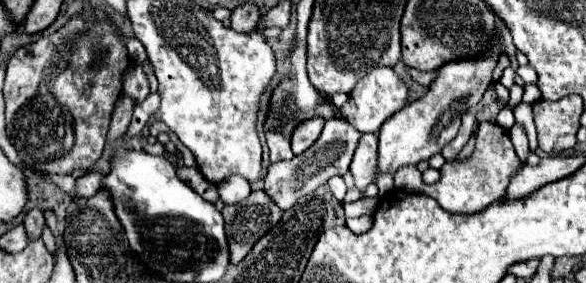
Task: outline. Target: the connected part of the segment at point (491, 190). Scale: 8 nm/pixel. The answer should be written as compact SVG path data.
M485 121L479 125L477 145L473 155L467 161L445 163L441 167L441 179L435 185L425 185L421 181L419 169L415 165L407 165L395 173L395 187L411 191L411 193L429 195L449 213L479 213L491 203L501 201L505 197L507 185L517 171L519 171L519 157L513 149L513 143L507 131Z

